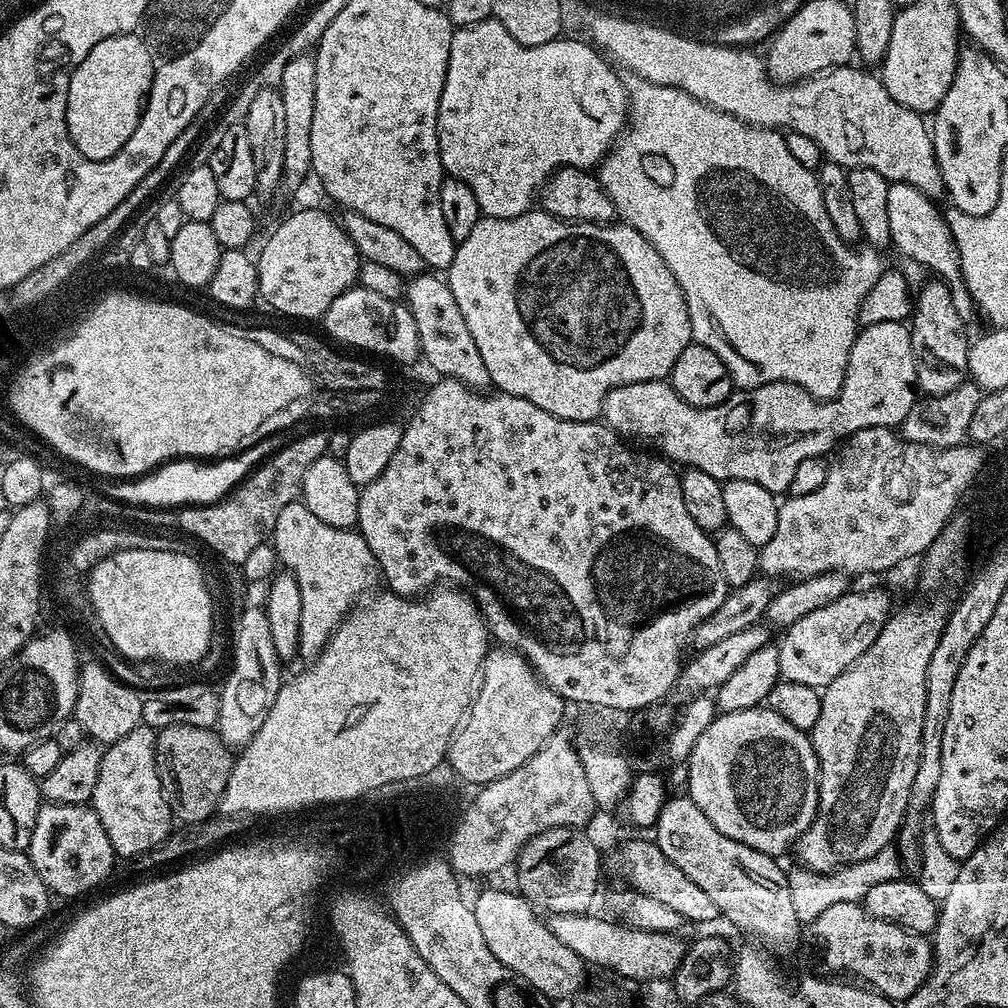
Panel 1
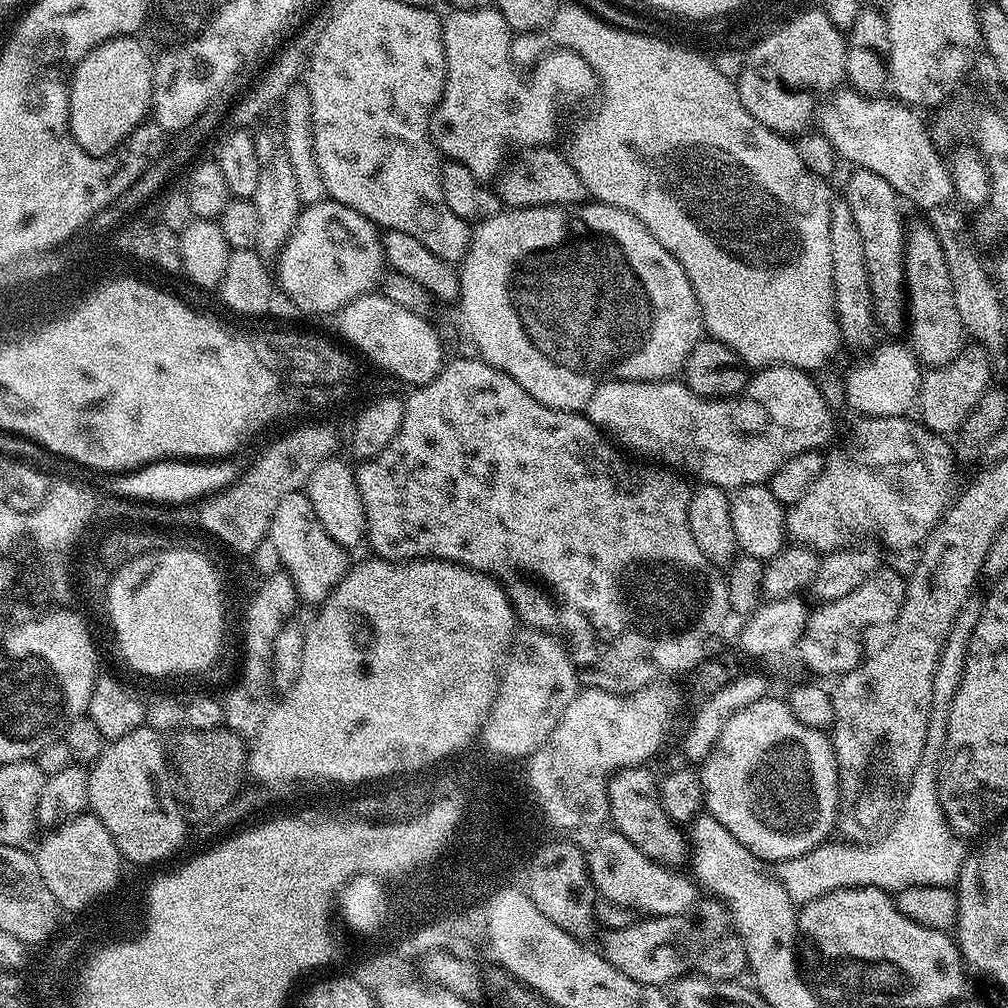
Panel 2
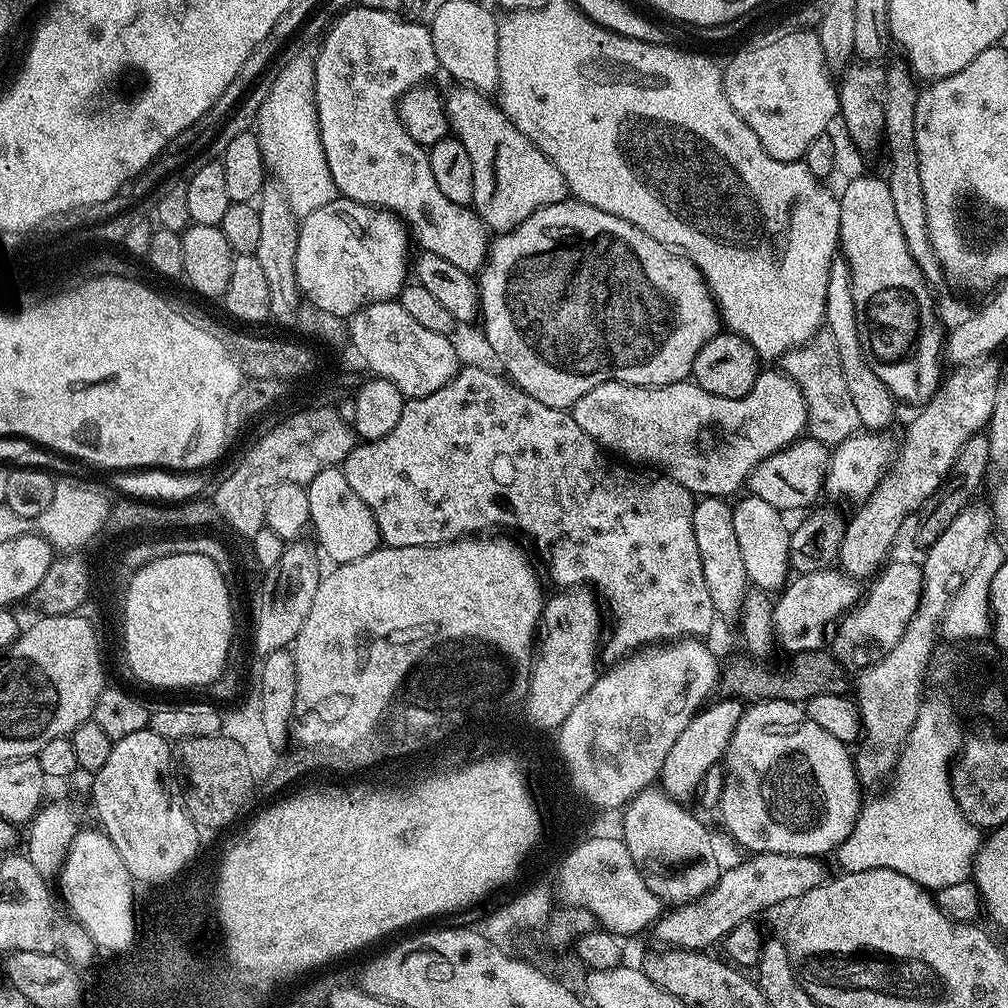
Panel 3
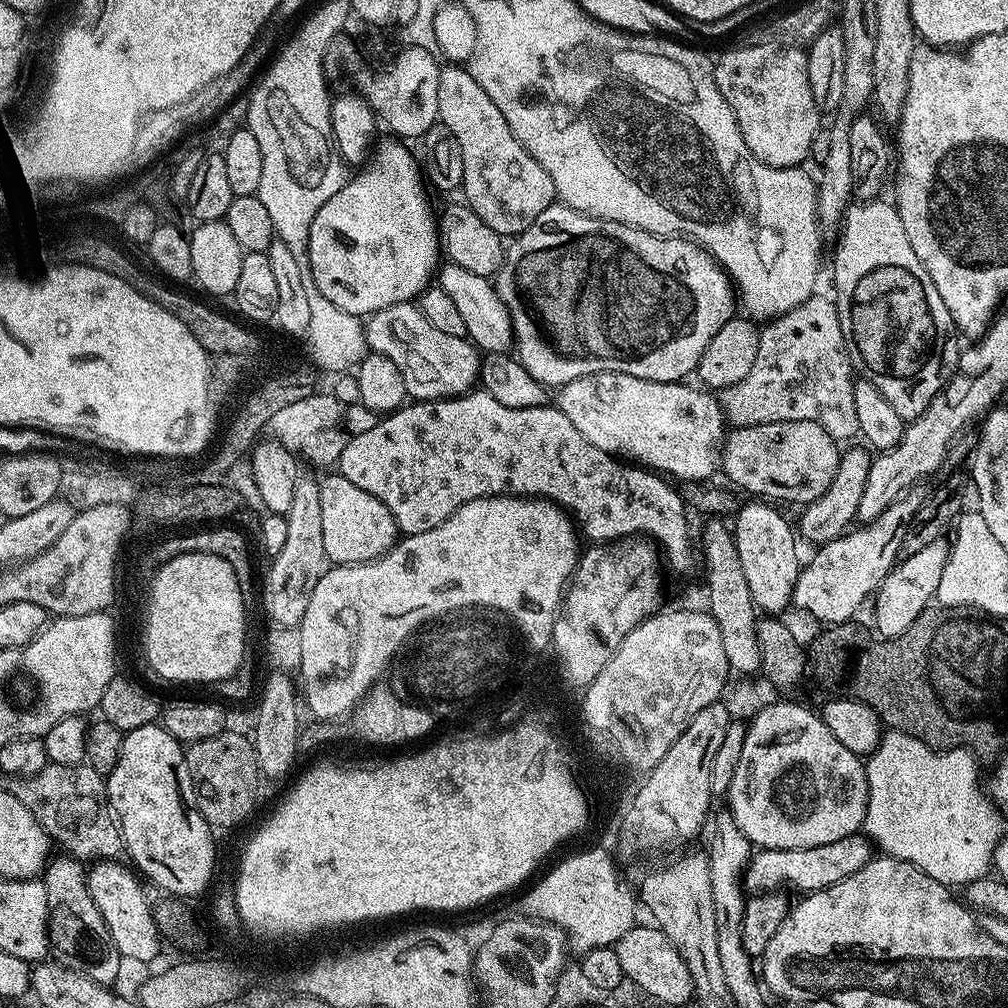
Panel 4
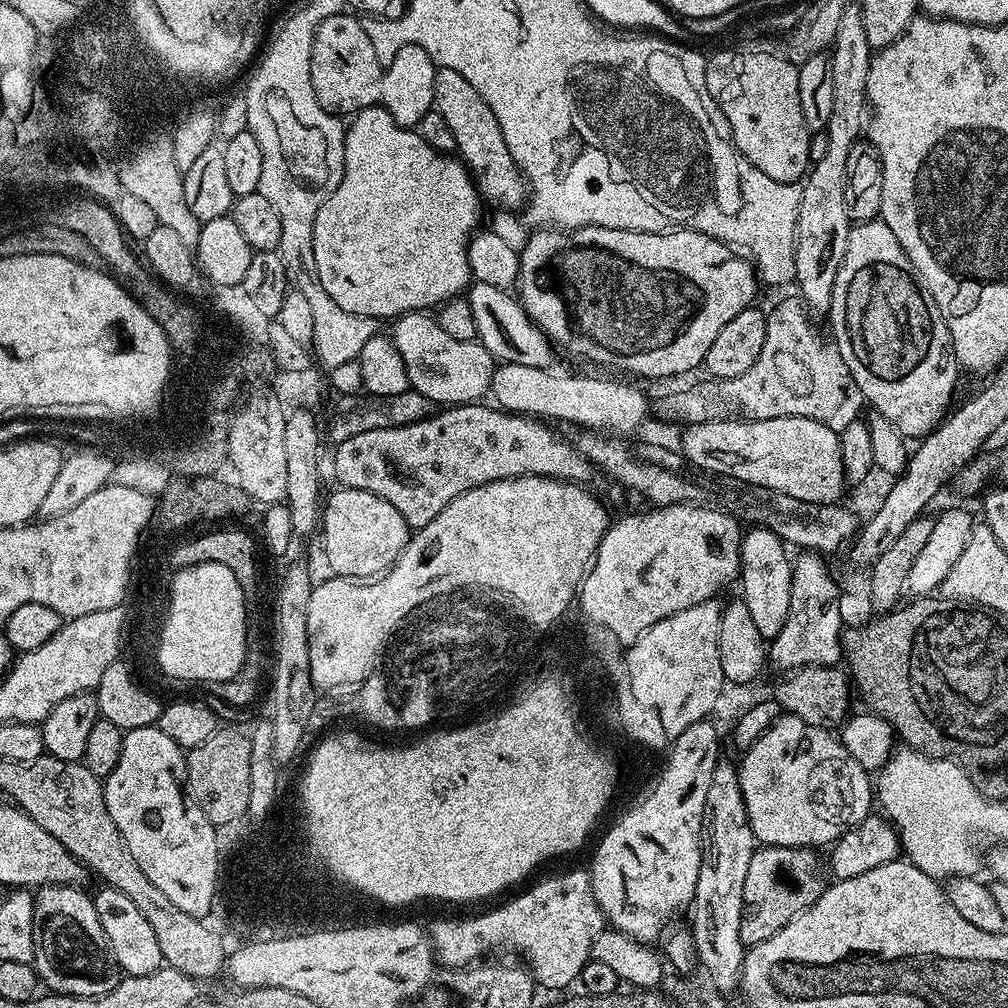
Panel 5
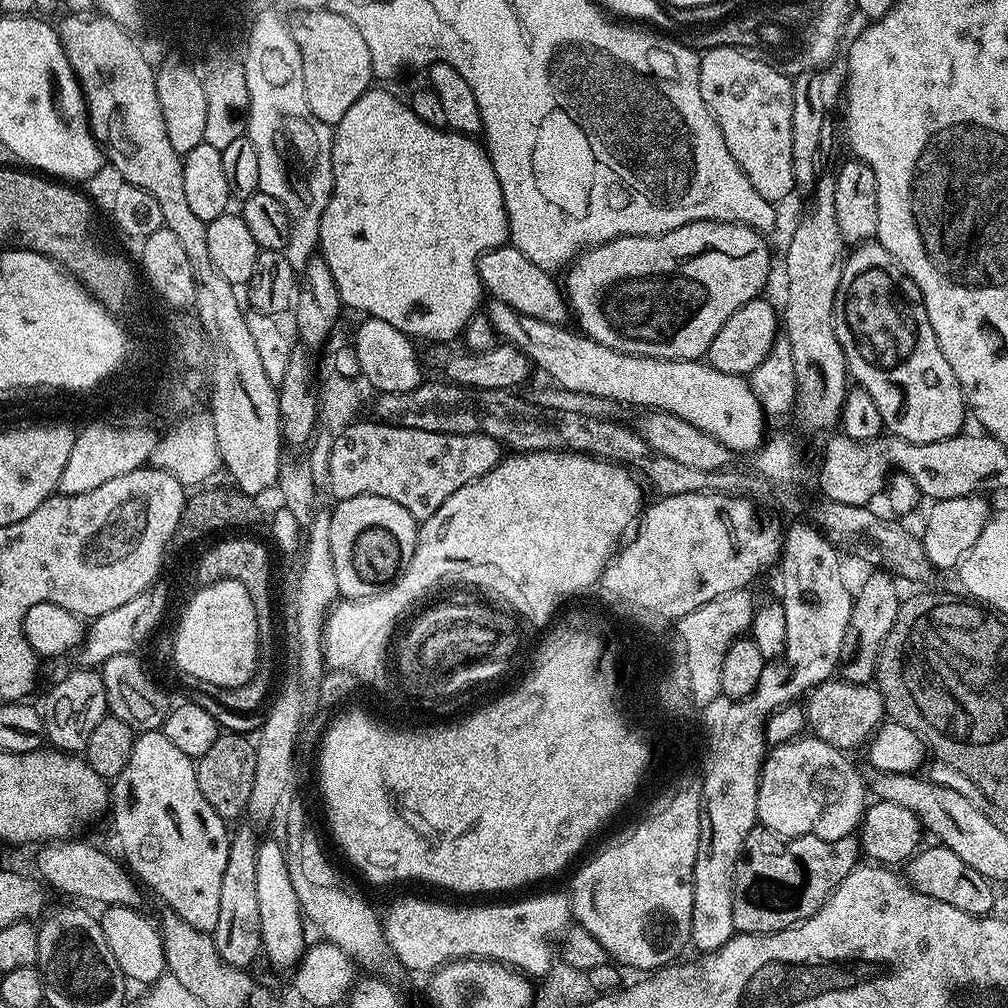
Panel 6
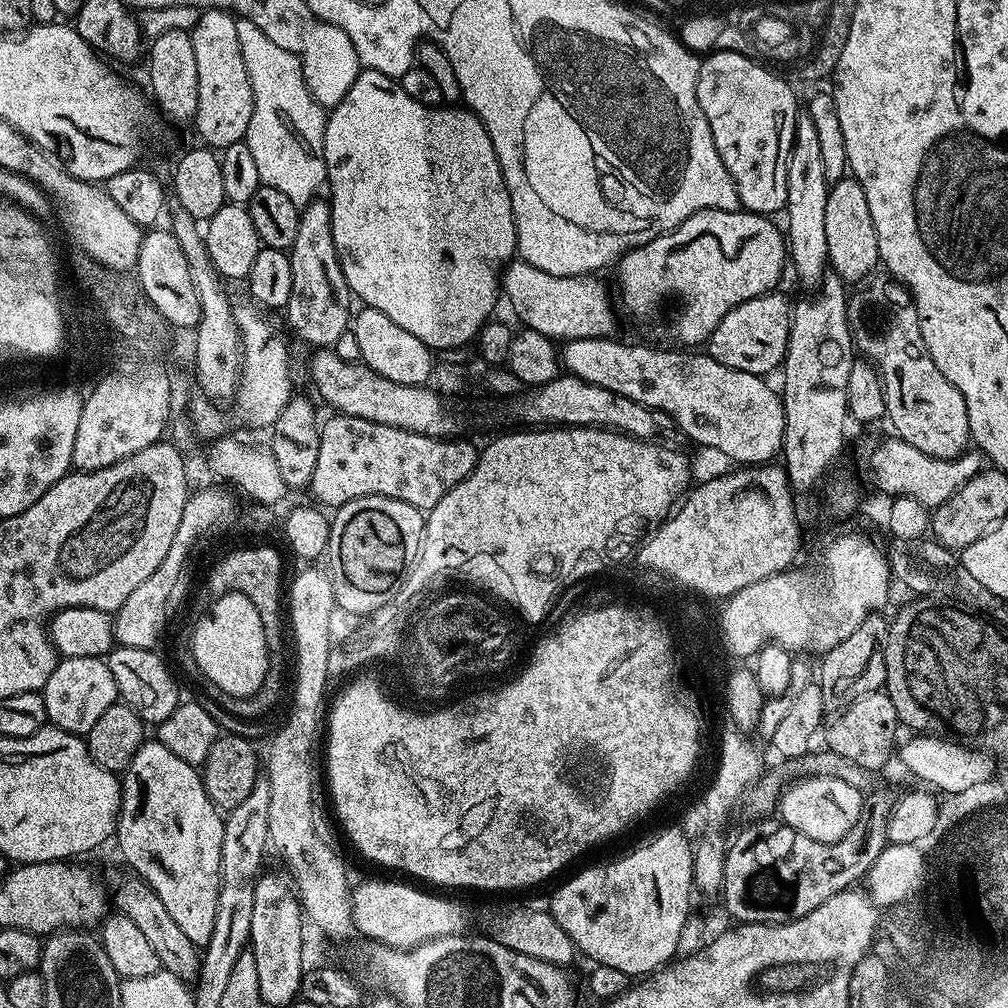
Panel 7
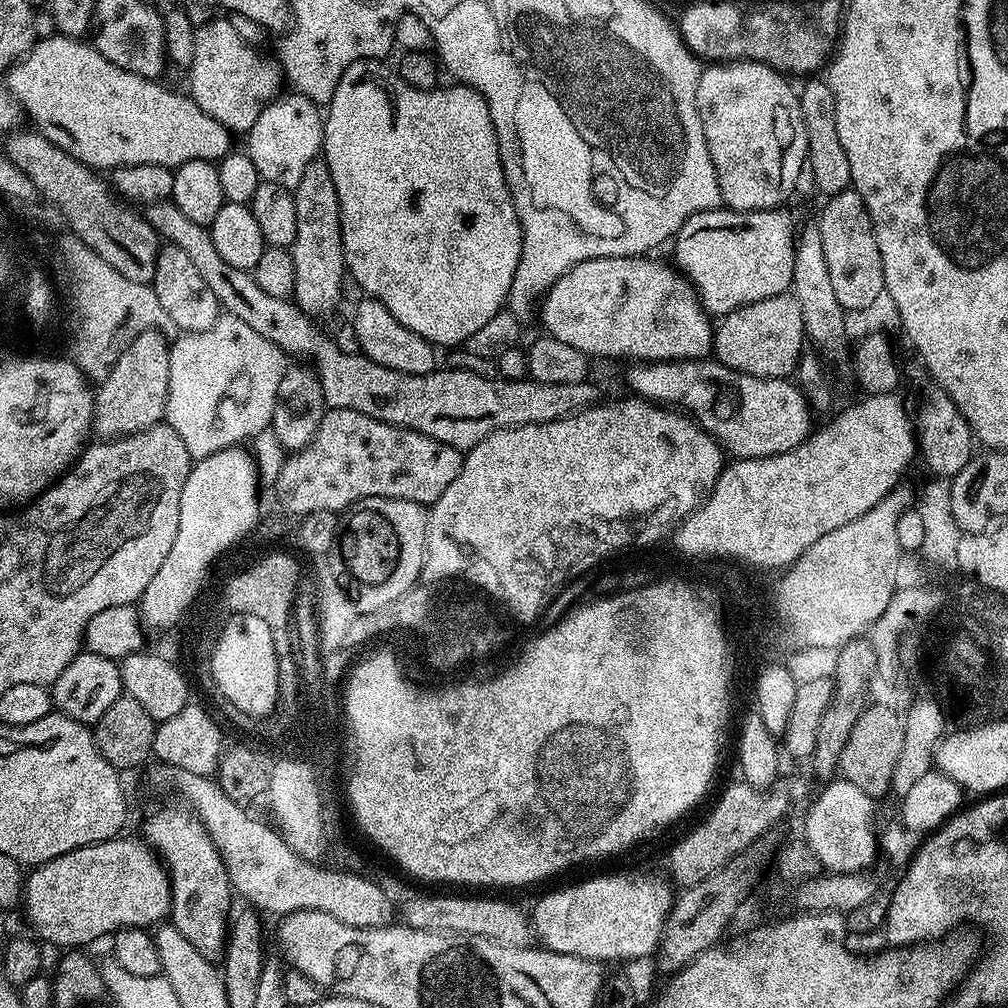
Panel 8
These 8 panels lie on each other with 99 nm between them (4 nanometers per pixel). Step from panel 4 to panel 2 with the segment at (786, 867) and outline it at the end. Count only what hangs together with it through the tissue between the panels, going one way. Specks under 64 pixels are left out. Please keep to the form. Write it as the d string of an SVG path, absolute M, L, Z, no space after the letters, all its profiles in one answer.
M704 899L697 903L694 915L640 918L637 919L637 924L610 929L604 936L602 954L618 971L626 974L626 978L634 978L634 982L657 986L671 985L680 977L689 975L704 947L711 940L725 935L729 927L730 913L727 907L719 899Z

